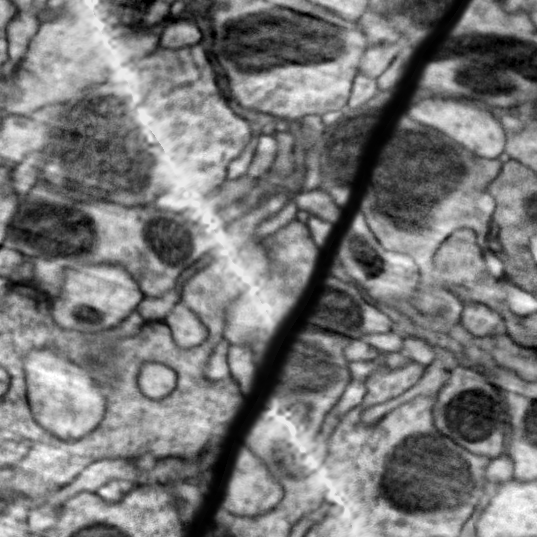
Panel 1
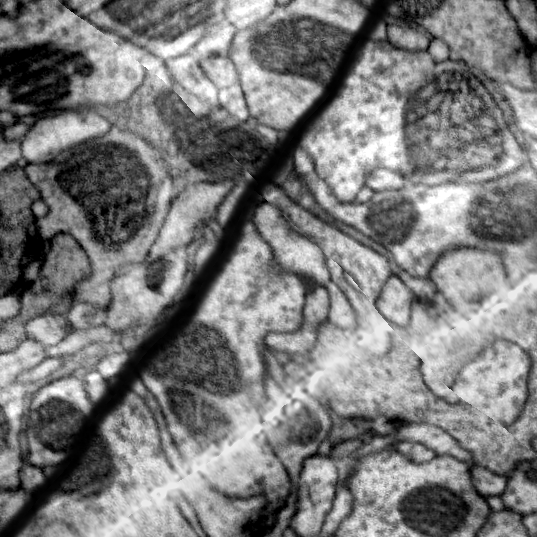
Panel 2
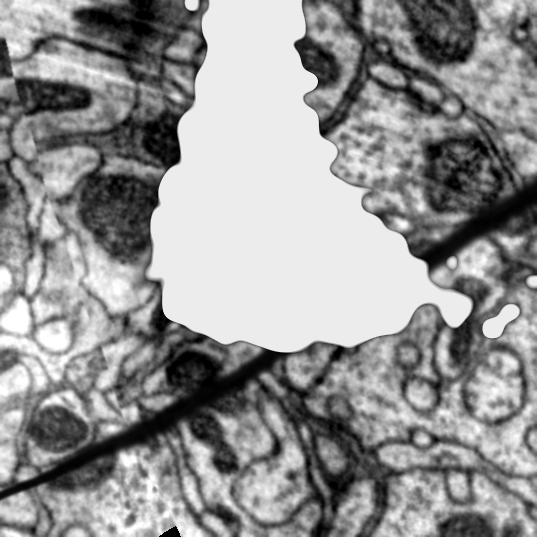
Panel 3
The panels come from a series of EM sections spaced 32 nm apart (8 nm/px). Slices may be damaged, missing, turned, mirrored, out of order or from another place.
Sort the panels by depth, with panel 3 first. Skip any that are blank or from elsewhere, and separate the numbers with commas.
3, 1, 2

